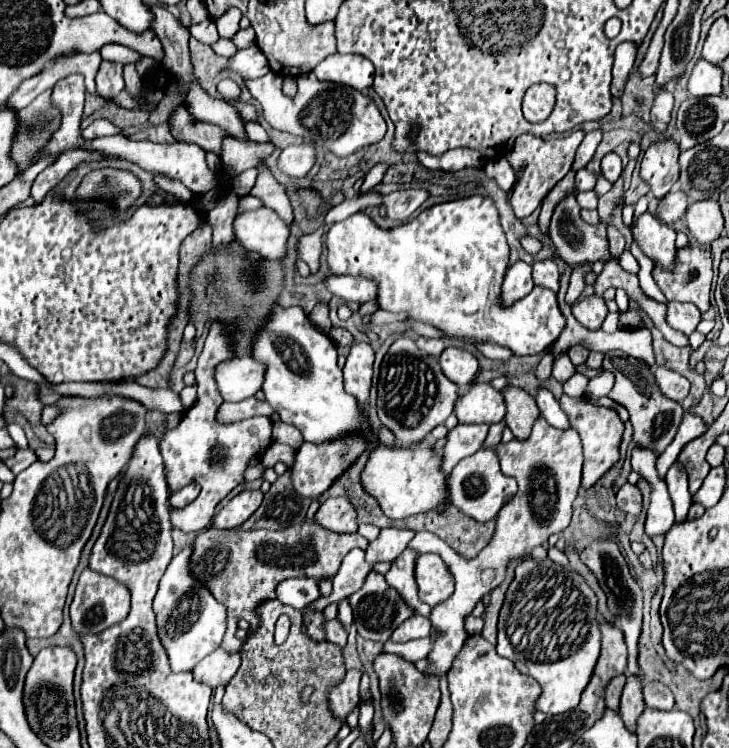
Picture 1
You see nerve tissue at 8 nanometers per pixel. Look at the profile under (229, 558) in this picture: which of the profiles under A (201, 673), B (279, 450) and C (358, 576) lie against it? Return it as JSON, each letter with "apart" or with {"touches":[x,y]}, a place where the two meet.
{"A":{"touches":[227,651]},"B":"apart","C":{"touches":[346,555]}}

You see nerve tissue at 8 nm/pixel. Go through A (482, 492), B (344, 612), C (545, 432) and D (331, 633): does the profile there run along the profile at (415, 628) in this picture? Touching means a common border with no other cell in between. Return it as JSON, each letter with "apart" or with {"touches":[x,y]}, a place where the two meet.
{"A":"apart","B":"apart","C":{"touches":[431,625]},"D":"apart"}

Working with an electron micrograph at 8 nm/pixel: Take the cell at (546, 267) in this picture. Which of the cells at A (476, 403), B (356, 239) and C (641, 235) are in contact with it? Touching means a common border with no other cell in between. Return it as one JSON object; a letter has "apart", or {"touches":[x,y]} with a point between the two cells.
{"A":"apart","B":{"touches":[545,287]},"C":"apart"}

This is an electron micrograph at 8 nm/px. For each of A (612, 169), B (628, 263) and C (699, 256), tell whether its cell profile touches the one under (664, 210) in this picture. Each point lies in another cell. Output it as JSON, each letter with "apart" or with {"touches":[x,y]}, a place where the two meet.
{"A":"apart","B":"apart","C":"apart"}

